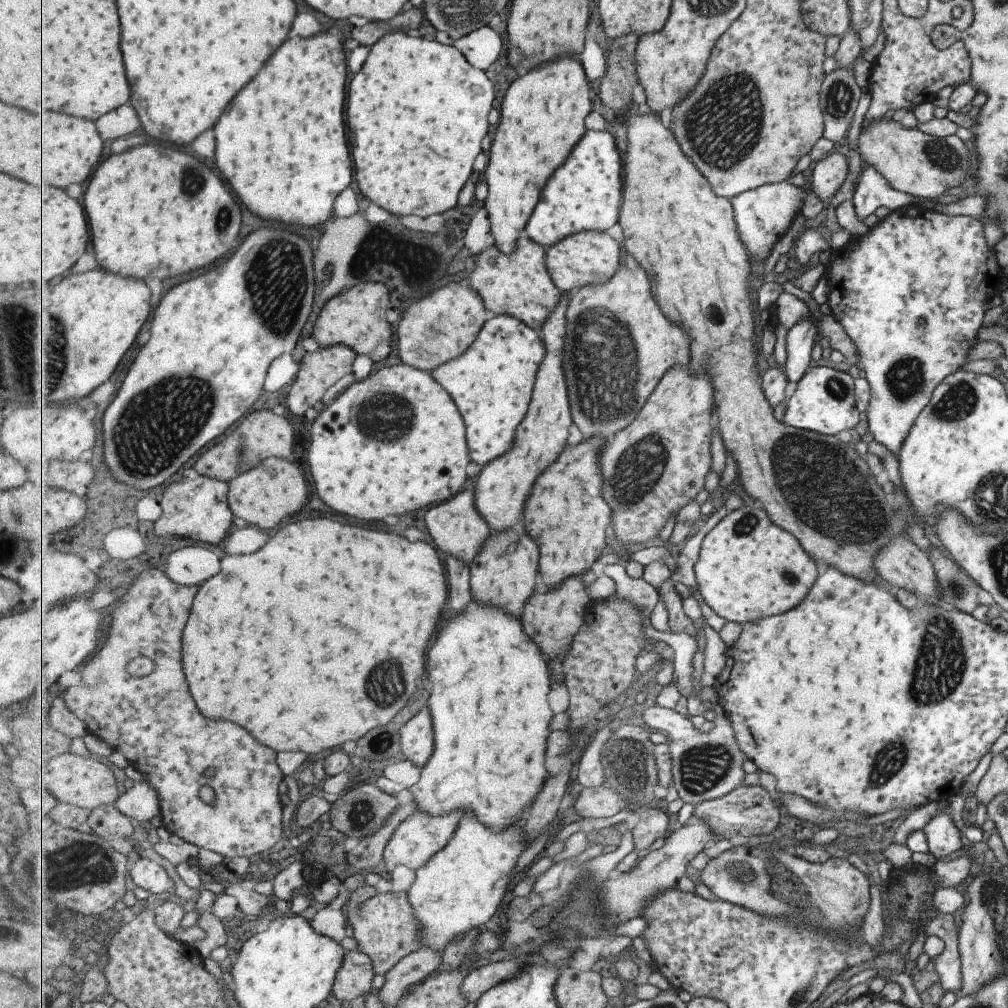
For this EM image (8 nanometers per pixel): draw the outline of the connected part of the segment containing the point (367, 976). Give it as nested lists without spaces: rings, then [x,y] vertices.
[[[358,949],[346,952],[343,968],[335,982],[335,997],[341,1001],[362,998],[371,992],[375,978],[373,960]]]

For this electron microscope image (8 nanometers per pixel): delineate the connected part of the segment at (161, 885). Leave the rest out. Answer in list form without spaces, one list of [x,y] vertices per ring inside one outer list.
[[[149,859],[135,860],[131,878],[137,887],[142,887],[154,894],[171,894],[175,889],[175,880],[167,874],[167,870]]]

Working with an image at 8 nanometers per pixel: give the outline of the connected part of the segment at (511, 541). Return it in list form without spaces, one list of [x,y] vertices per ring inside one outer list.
[[[525,526],[509,528],[503,532],[492,532],[489,540],[483,544],[481,554],[471,562],[471,582],[473,582],[473,600],[479,604],[495,604],[497,608],[507,608],[513,616],[523,616],[523,608],[537,589],[535,578],[540,572],[540,551],[535,540],[525,532]]]

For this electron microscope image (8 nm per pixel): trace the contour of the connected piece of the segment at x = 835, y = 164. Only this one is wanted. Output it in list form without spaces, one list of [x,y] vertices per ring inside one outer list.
[[[841,153],[827,154],[811,172],[811,192],[826,206],[847,177],[848,163]]]

